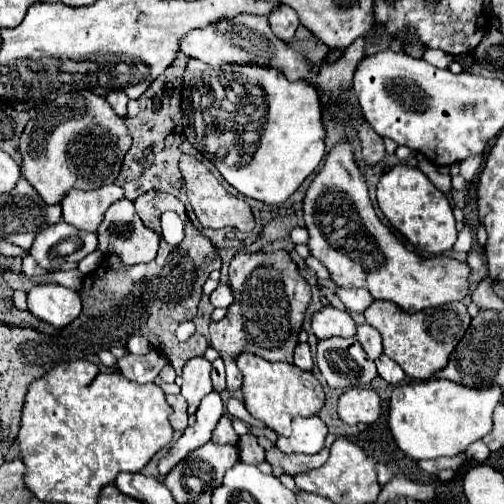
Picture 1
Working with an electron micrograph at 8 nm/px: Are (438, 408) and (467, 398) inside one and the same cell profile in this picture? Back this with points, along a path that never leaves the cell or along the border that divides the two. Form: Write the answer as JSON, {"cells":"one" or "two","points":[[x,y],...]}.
{"cells":"one","points":[[452,405]]}

